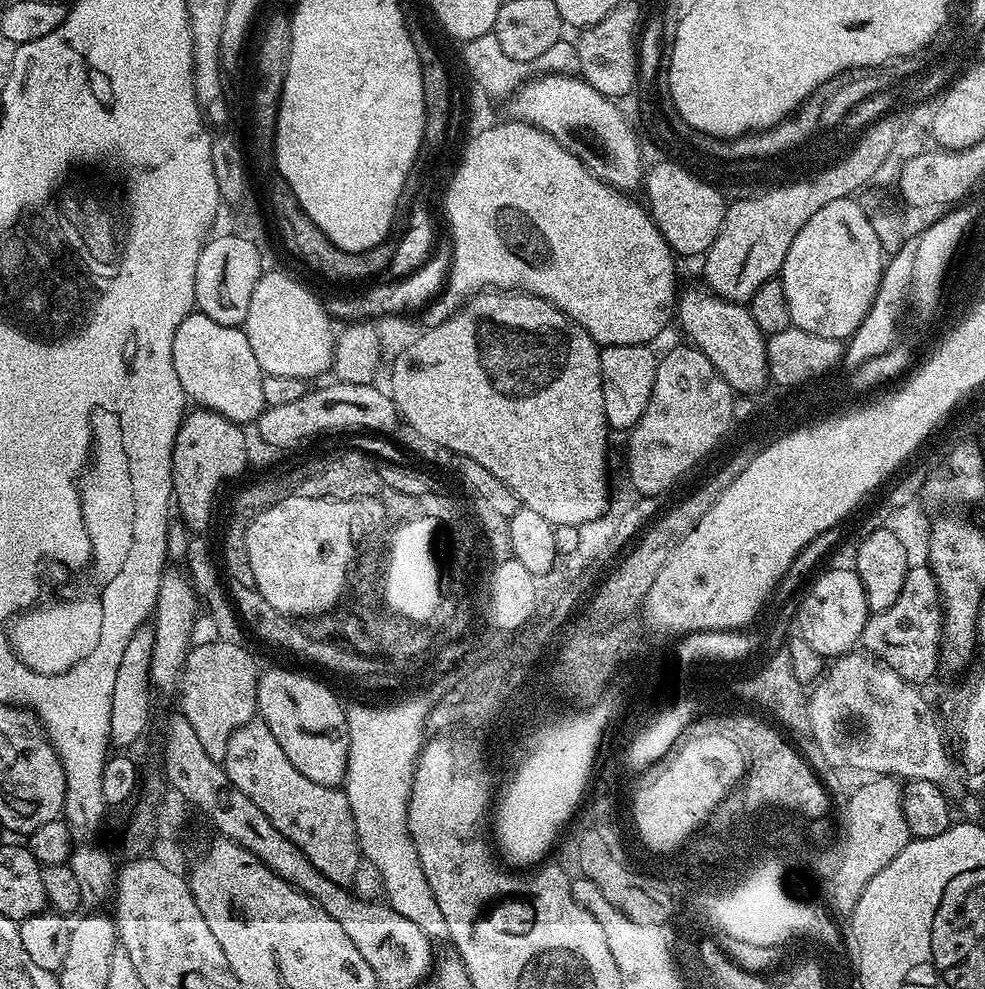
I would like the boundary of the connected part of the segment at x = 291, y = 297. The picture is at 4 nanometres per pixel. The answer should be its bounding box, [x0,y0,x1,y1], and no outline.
[242,271,337,382]

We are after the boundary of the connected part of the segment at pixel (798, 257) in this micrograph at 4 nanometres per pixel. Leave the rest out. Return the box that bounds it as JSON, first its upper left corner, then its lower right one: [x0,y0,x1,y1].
[778,199,886,341]

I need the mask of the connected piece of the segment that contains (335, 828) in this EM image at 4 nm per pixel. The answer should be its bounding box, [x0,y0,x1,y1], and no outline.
[222,718,362,885]

